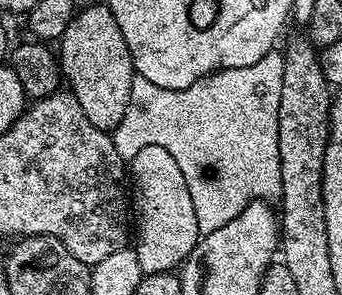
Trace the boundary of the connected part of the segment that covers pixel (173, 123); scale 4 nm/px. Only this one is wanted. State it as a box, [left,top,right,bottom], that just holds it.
[111,48,284,235]

